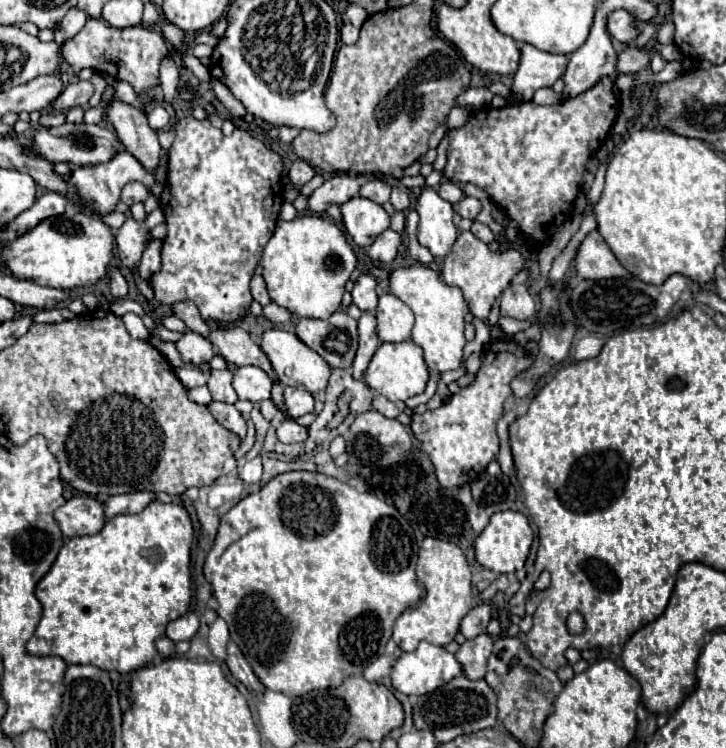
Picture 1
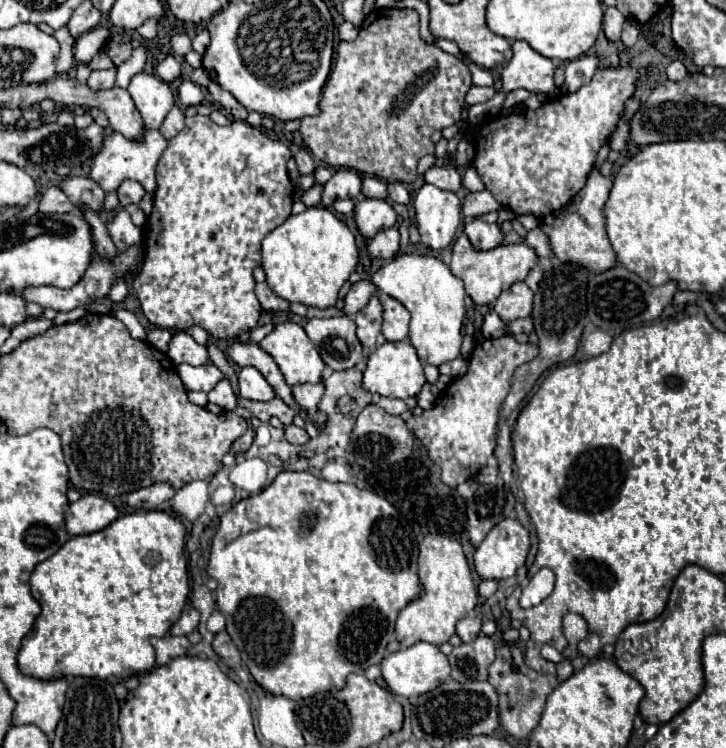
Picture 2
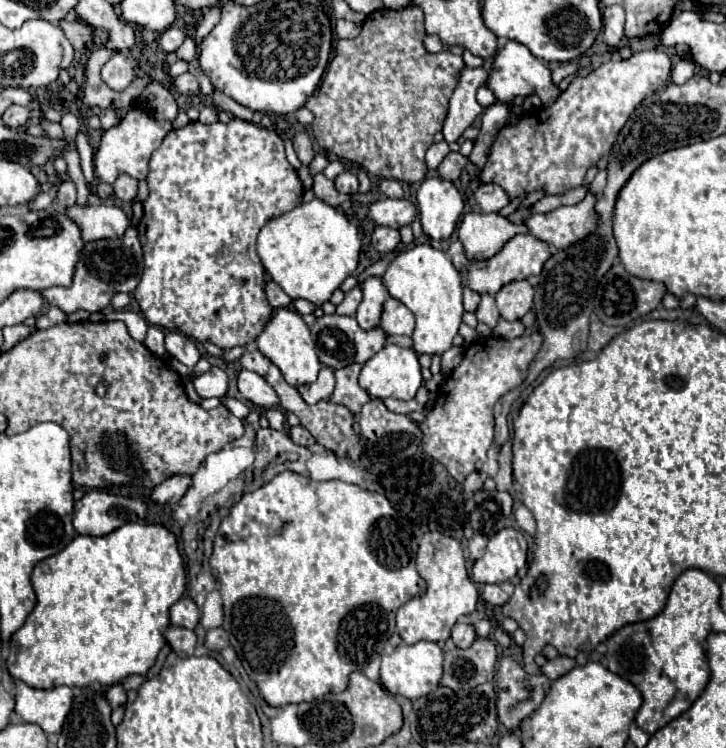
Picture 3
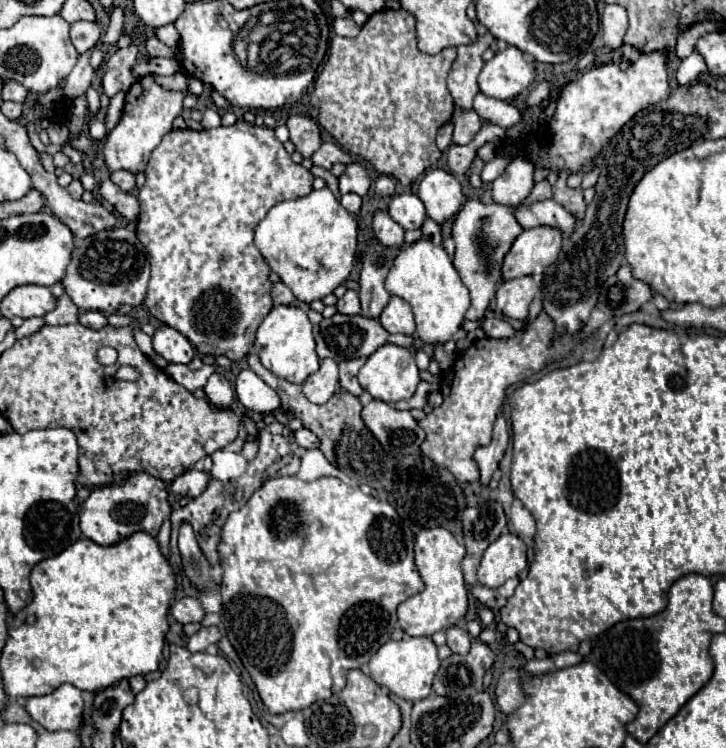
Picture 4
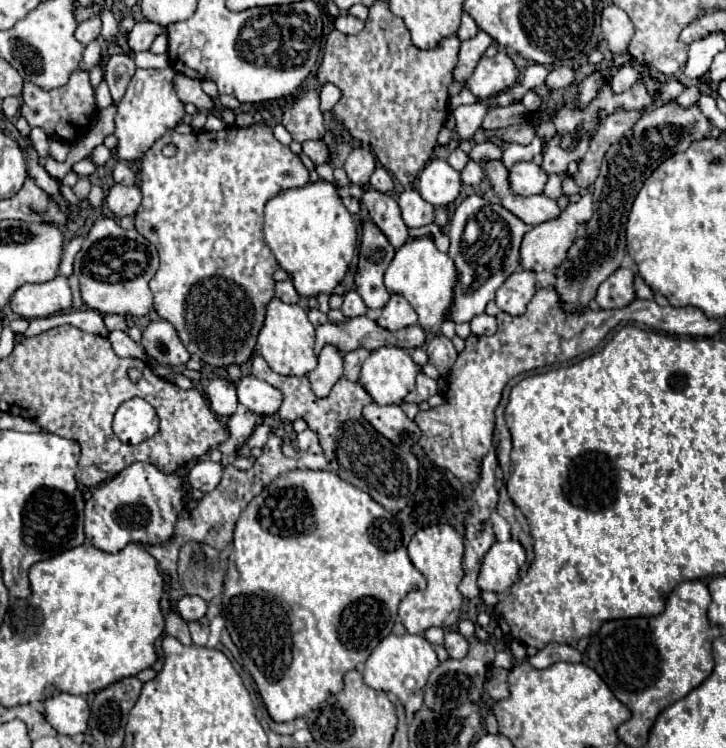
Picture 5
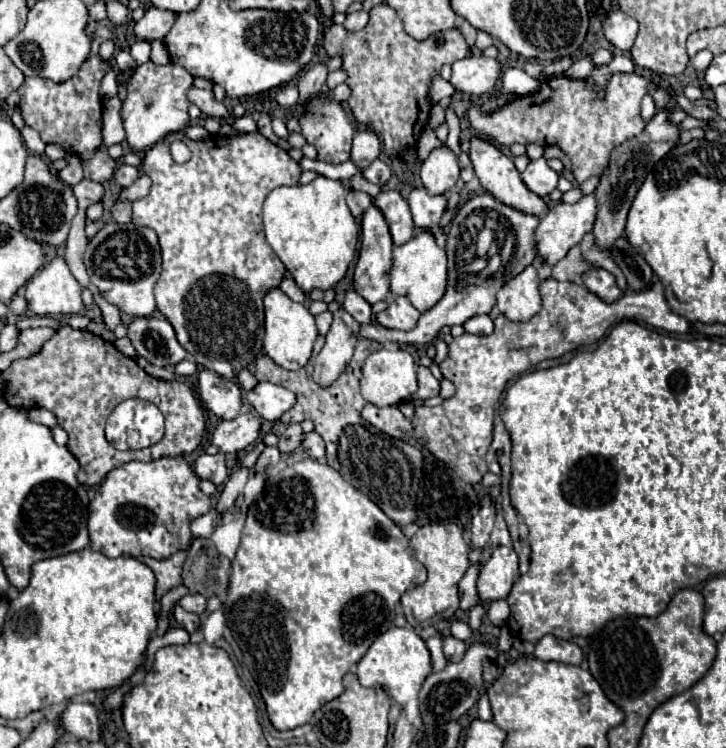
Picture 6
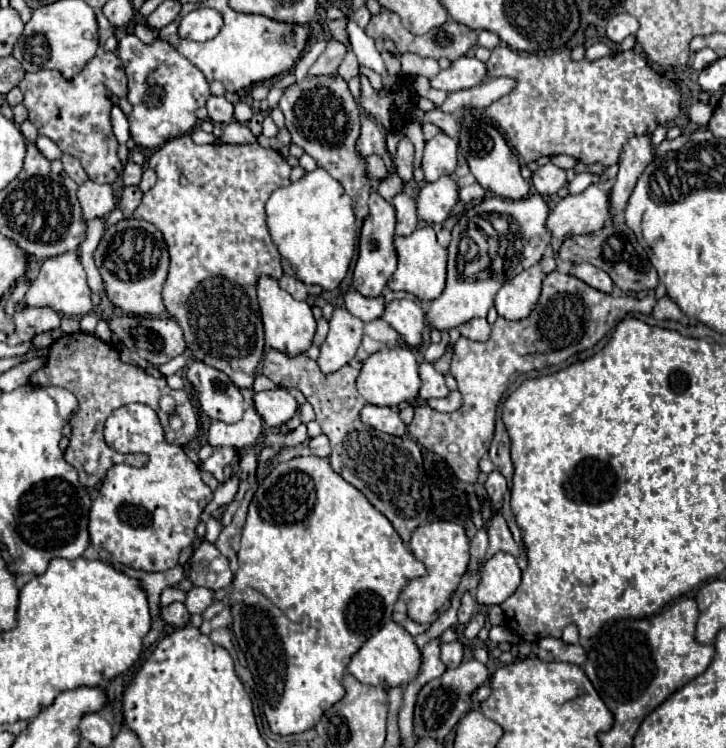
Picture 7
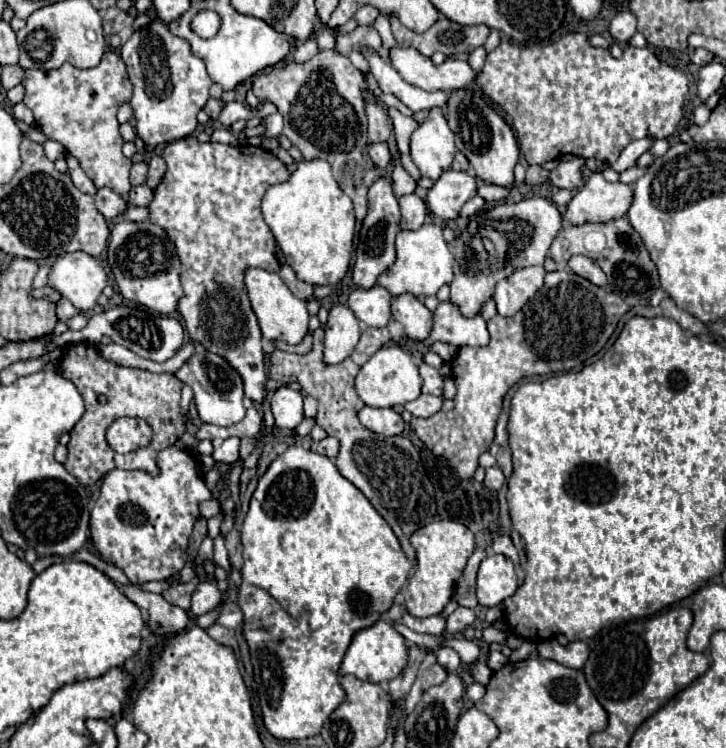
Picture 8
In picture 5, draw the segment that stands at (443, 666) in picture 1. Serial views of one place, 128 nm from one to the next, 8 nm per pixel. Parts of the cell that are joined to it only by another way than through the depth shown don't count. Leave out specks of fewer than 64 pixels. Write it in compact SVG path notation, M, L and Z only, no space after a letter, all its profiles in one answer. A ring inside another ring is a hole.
M408 632L402 636L390 634L368 656L362 676L370 688L384 690L384 692L390 690L392 694L396 694L396 698L406 706L408 716L412 716L416 710L420 710L424 702L424 686L426 686L428 674L436 666L438 666L438 656L434 652L434 646L422 634L416 634L416 636Z

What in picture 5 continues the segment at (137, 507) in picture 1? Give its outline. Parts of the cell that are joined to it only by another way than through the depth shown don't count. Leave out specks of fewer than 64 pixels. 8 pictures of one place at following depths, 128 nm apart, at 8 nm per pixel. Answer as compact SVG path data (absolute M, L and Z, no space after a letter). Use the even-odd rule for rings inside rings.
M208 458L200 460L190 472L188 472L188 484L192 488L206 492L212 492L222 478L222 466L218 462L210 462Z

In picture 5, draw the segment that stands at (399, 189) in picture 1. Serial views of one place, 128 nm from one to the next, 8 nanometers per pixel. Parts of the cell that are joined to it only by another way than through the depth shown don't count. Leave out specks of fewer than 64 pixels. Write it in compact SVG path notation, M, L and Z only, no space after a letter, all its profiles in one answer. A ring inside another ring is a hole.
M376 168L376 172L372 174L372 178L370 178L370 184L372 184L372 188L374 190L378 190L378 192L390 192L392 188L394 188L394 182L392 182L392 176L388 174L388 170L384 170L384 168Z

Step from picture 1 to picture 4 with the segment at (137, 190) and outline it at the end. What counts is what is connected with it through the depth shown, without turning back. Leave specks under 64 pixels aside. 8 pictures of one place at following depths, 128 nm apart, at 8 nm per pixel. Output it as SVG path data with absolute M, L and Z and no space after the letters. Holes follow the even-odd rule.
M116 170L110 174L110 180L120 186L124 192L132 192L134 190L134 174L130 174L128 170Z

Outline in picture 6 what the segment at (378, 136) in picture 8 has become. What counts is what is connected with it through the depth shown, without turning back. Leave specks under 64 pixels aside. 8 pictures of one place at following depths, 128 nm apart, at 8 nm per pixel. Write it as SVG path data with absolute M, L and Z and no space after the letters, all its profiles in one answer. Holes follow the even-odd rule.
M360 130L356 136L354 136L354 144L352 144L352 154L350 154L350 160L360 168L368 168L376 156L380 156L380 140L374 132L368 132L368 130Z

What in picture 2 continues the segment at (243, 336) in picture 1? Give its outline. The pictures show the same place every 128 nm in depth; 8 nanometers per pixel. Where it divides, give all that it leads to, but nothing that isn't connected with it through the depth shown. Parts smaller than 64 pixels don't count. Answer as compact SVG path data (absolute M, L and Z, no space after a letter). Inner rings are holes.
M232 342L228 348L226 348L226 356L238 364L240 368L244 366L254 366L262 372L262 376L268 380L268 384L274 388L276 396L280 396L286 404L290 404L292 408L298 408L294 398L292 398L292 392L290 392L290 386L284 382L276 362L272 360L270 354L266 354L258 344L254 342Z

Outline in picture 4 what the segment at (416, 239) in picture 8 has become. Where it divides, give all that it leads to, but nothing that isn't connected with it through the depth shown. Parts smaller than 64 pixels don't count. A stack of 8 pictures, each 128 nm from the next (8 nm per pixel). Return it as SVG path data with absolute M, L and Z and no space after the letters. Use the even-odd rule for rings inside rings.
M428 238L408 244L396 258L386 278L386 290L400 296L412 306L416 318L416 334L424 344L438 346L452 340L452 334L460 330L464 314L470 306L468 288L462 284L450 256L442 246L434 246Z

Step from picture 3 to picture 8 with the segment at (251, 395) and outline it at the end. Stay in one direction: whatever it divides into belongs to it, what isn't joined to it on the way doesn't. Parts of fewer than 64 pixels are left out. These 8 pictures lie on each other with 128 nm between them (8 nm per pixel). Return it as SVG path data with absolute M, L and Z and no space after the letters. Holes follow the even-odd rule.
M292 388L276 390L276 394L272 398L272 414L274 414L274 424L280 430L296 428L304 420L302 394Z

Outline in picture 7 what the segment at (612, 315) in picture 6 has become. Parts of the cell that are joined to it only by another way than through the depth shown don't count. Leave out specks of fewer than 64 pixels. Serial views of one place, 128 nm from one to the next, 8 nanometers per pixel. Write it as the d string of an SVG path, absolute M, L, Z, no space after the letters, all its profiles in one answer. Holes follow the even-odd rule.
M560 272L548 274L542 282L538 308L528 318L510 322L498 316L498 320L492 324L490 340L482 344L484 348L478 348L478 342L472 342L468 338L460 338L454 344L450 374L458 382L458 390L462 394L462 408L444 414L430 406L418 406L414 420L408 426L410 436L416 438L424 448L442 456L456 474L456 478L474 484L480 474L478 462L488 454L488 448L492 444L496 406L506 388L522 372L560 364L566 358L592 348L606 332L614 328L614 322L620 322L628 312L640 312L650 316L654 306L656 298L652 296L646 296L644 300L630 296L614 298L610 294L590 288L576 276Z

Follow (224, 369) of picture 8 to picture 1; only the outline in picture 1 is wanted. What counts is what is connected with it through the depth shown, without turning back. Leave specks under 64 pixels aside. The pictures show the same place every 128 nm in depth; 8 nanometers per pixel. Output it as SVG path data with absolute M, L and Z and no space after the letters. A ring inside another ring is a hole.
M176 368L176 376L188 388L202 386L208 382L208 370L200 370L200 368Z

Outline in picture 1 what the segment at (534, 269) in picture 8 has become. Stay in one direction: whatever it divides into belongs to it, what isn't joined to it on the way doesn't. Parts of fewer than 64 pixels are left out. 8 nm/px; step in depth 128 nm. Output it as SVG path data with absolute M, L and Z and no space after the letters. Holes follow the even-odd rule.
M512 284L502 292L500 314L516 318L516 320L528 320L536 314L534 298L524 284Z

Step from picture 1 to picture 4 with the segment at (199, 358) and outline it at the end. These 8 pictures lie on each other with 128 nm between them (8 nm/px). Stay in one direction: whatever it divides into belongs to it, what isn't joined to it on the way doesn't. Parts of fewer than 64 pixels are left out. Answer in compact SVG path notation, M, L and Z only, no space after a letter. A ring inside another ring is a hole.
M162 326L154 334L154 350L162 354L168 362L188 364L194 358L194 346L184 338L178 330L170 326Z

